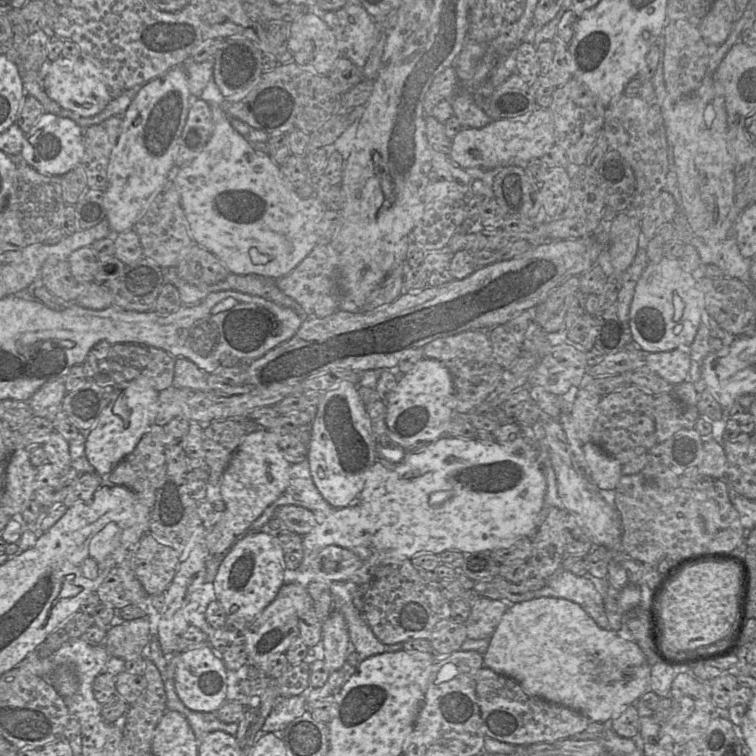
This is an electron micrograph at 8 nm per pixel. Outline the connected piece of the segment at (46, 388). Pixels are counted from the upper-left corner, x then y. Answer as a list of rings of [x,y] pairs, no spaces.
[[[61,376],[42,385],[27,402],[34,416],[44,417],[53,422],[66,393],[65,377]]]

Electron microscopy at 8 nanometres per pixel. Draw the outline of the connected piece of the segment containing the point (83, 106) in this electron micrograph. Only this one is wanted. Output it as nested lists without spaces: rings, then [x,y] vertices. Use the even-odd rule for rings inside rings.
[[[60,56],[53,61],[44,63],[38,71],[47,95],[62,108],[81,117],[92,117],[100,113],[112,100],[103,74],[86,58]]]

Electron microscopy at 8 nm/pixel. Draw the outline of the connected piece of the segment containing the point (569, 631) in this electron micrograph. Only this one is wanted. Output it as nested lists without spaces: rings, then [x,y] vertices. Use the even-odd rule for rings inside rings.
[[[541,597],[514,603],[490,637],[483,658],[485,667],[514,679],[526,694],[566,706],[601,723],[617,718],[650,690],[650,665],[640,647],[611,629],[599,627],[580,605],[564,598]]]

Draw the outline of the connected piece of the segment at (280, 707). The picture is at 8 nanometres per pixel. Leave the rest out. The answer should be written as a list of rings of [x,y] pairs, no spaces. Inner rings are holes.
[[[306,693],[282,698],[272,709],[262,727],[264,733],[274,733],[282,739],[282,731],[307,710]]]

